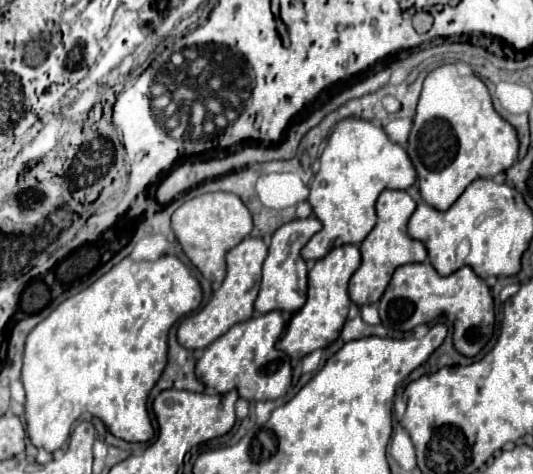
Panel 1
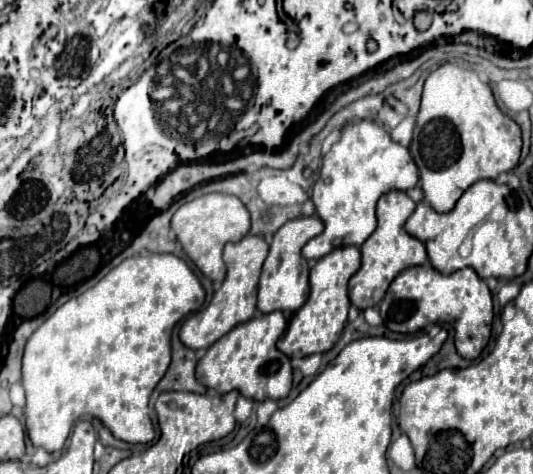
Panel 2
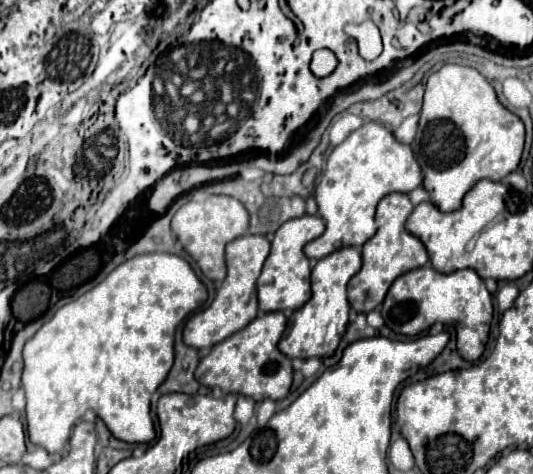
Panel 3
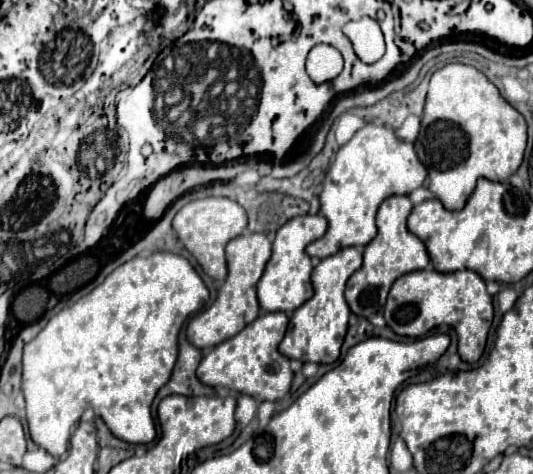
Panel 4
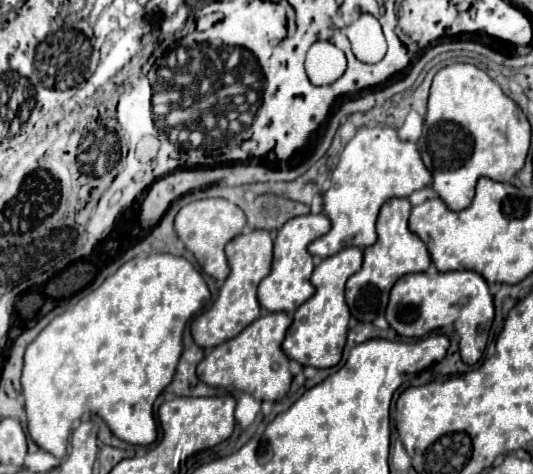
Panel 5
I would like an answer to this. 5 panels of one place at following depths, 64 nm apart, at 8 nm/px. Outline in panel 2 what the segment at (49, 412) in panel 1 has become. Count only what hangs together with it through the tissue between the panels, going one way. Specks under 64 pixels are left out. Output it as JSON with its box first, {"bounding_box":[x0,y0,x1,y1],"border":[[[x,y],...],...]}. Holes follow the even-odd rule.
{"bounding_box":[22,254,204,452],"border":[[[174,254],[126,258],[96,286],[62,304],[26,342],[22,360],[22,384],[26,388],[26,430],[34,446],[48,452],[64,448],[74,422],[82,414],[94,414],[124,442],[146,444],[154,440],[148,416],[148,400],[170,366],[172,328],[204,304],[204,288],[194,272]]]}

